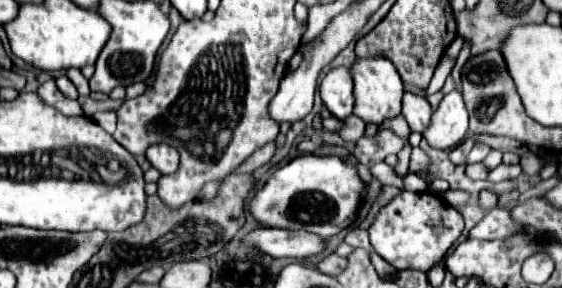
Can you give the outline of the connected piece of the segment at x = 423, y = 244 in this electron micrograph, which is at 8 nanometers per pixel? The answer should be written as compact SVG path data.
M401 192L393 202L379 212L369 228L375 252L385 258L395 270L421 270L427 272L435 266L453 242L463 232L463 216L445 200L429 192Z

